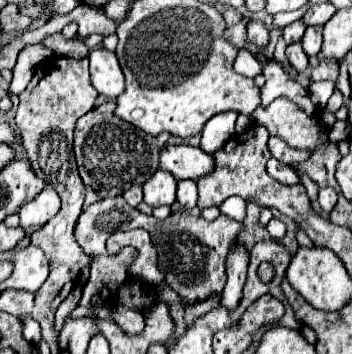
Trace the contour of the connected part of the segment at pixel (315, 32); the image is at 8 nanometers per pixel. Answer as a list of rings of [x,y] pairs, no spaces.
[[[308,27],[302,37],[302,45],[308,55],[318,55],[322,49],[322,27]]]

